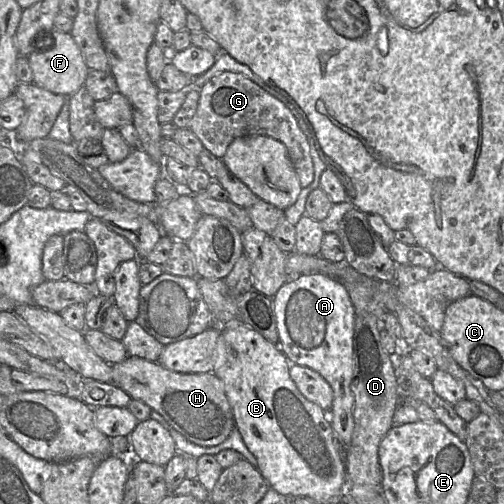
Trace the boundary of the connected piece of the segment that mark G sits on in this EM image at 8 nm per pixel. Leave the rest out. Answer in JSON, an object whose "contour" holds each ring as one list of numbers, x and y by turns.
{"contour":[[224,71,203,85,189,129,202,142,204,148,220,159,224,157,227,148,236,138,249,135,275,138,286,146,300,186,307,187,313,181,314,167,310,146,294,115,281,101,241,73]]}

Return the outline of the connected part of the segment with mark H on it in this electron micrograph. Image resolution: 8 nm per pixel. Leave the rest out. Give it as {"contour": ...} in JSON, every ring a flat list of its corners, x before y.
{"contour":[[128,356,112,365,112,382,132,399,140,400,164,419,187,440,201,446,224,442,235,428,234,415,225,394,224,384,213,372,181,373,158,362]]}

